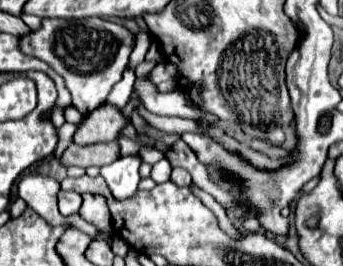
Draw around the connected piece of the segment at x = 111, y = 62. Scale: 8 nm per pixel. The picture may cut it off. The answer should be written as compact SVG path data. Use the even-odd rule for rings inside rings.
M102 17L88 19L42 19L42 27L20 37L20 49L26 55L46 61L58 75L64 77L72 93L72 105L86 117L96 107L106 103L112 87L122 79L128 57L134 49L134 35Z

